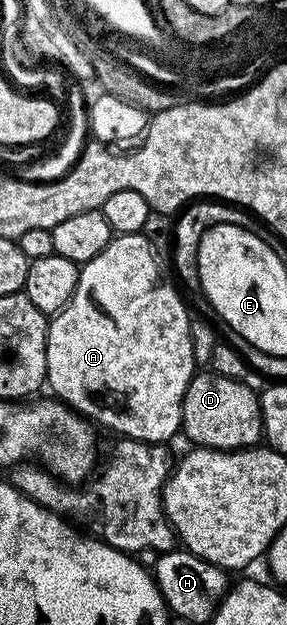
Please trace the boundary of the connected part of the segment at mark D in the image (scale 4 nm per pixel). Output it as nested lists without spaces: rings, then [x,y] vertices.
[[[213,373],[195,374],[186,386],[182,398],[181,430],[191,439],[191,444],[200,447],[211,447],[217,451],[240,451],[243,447],[253,447],[262,439],[262,418],[260,417],[259,392],[253,391],[250,383],[242,383],[238,379],[229,379]]]

